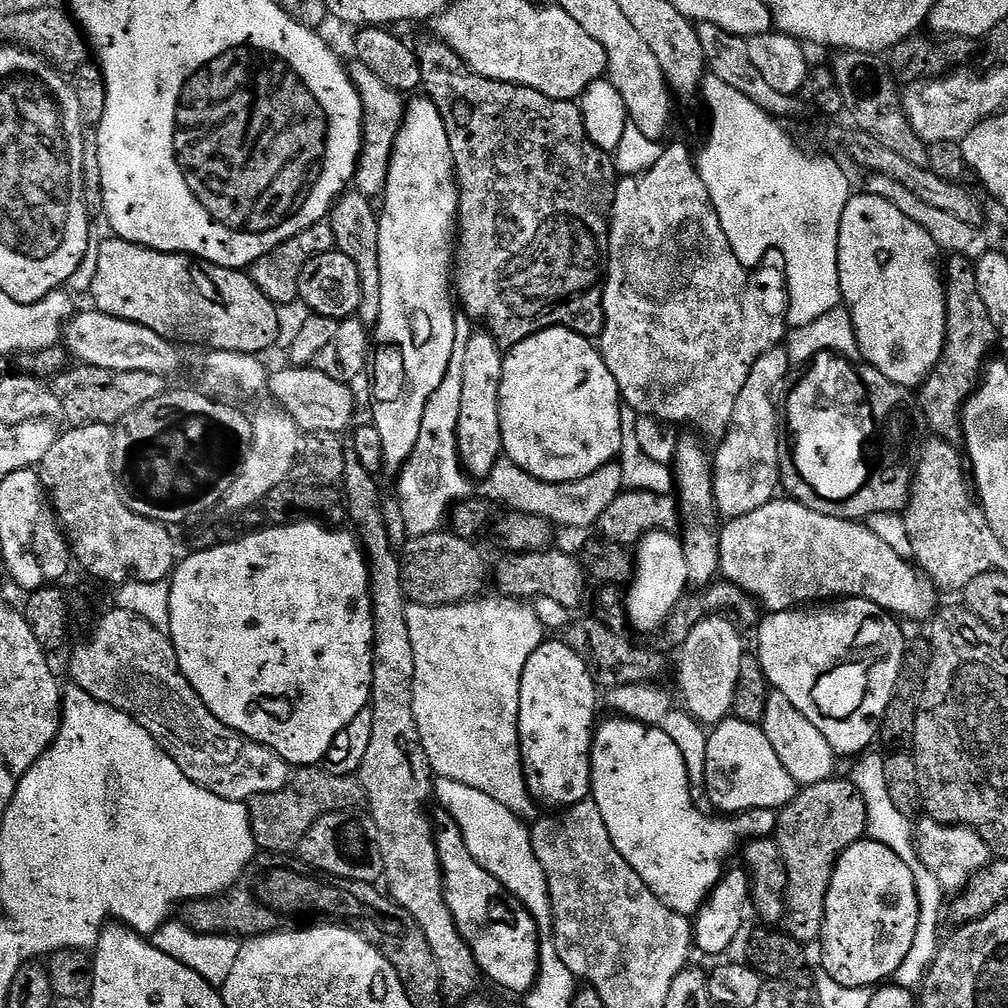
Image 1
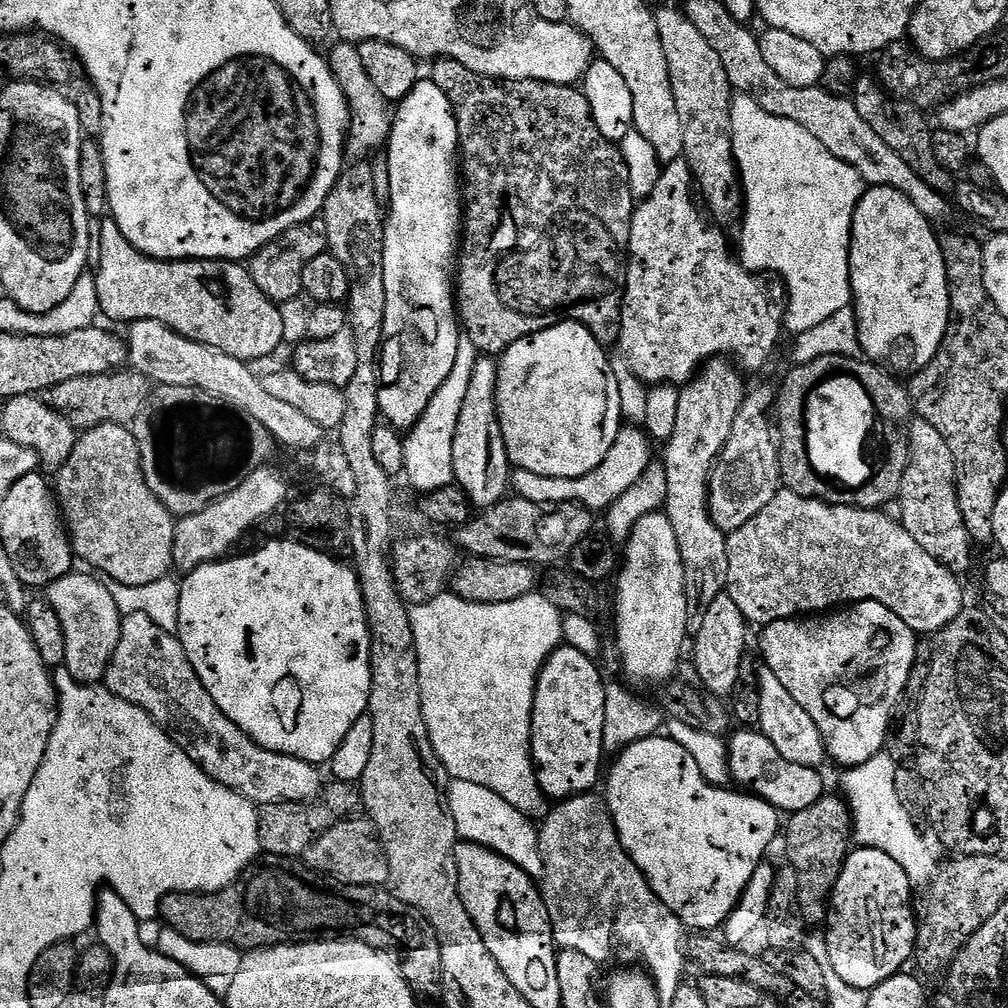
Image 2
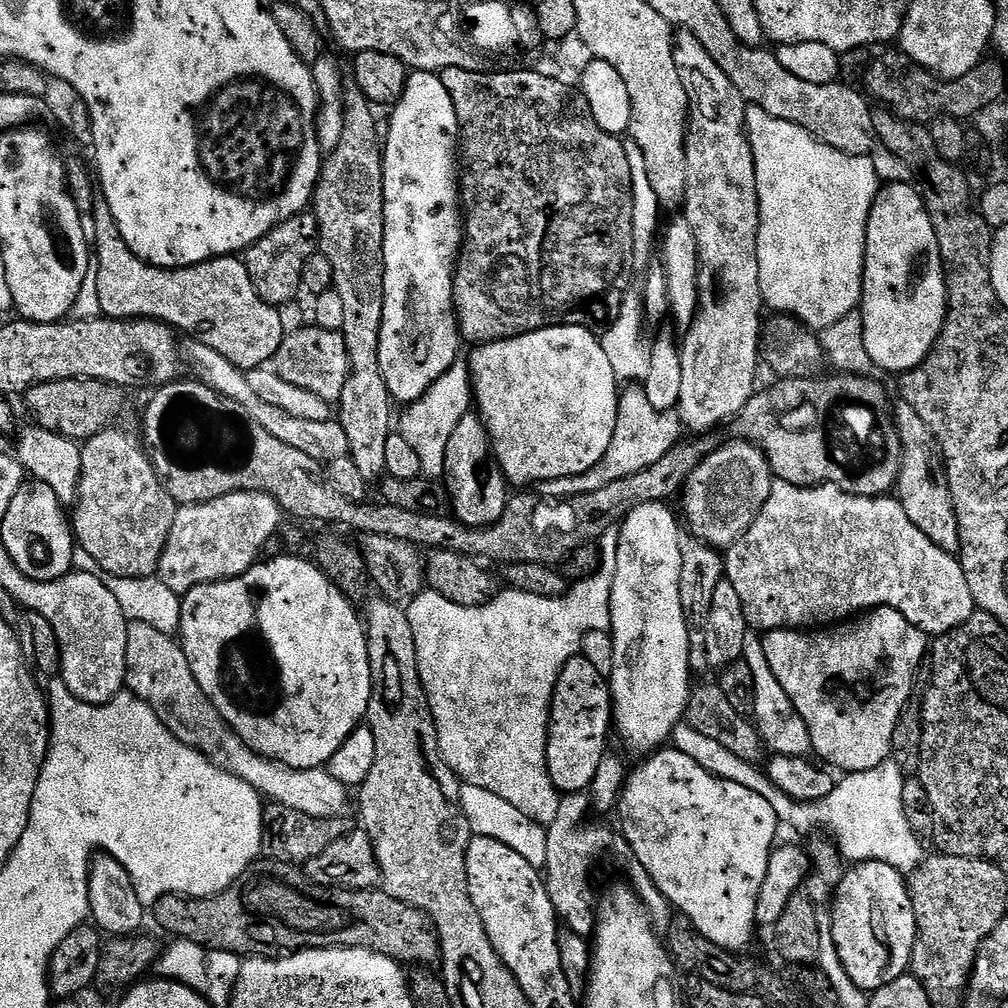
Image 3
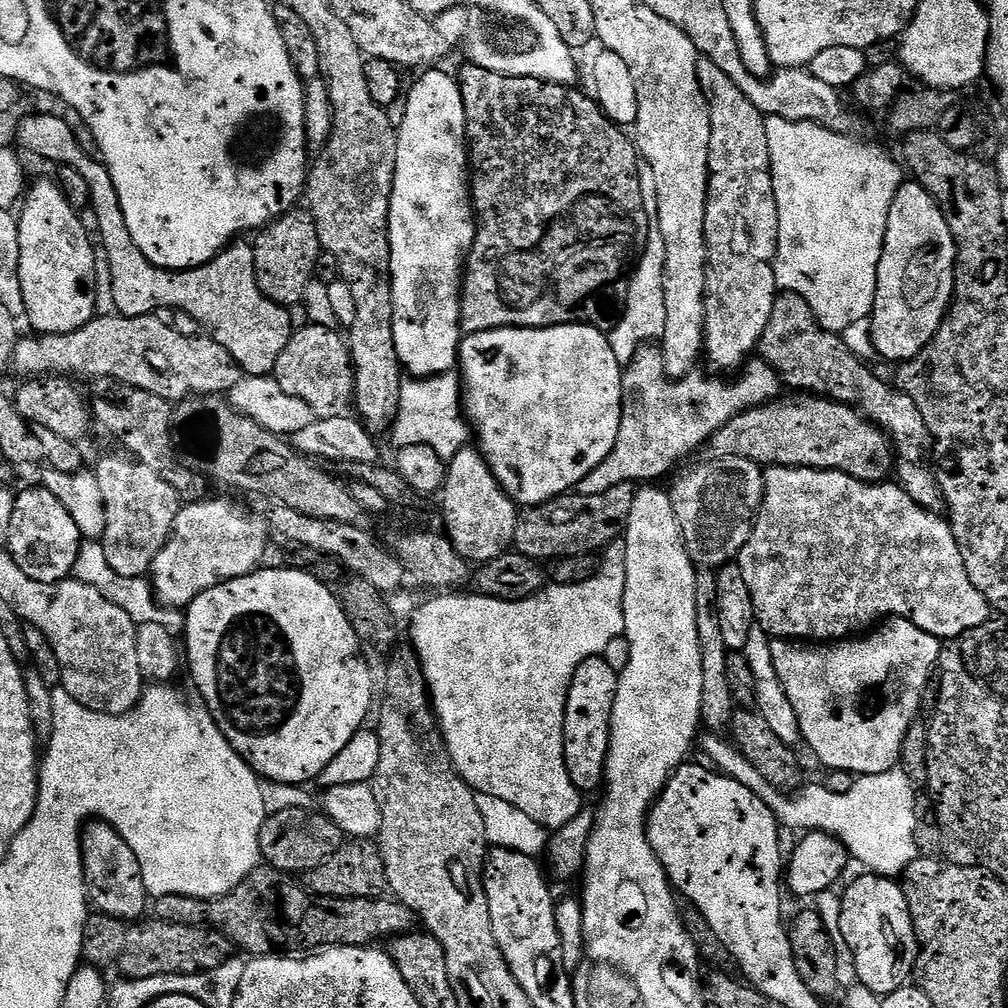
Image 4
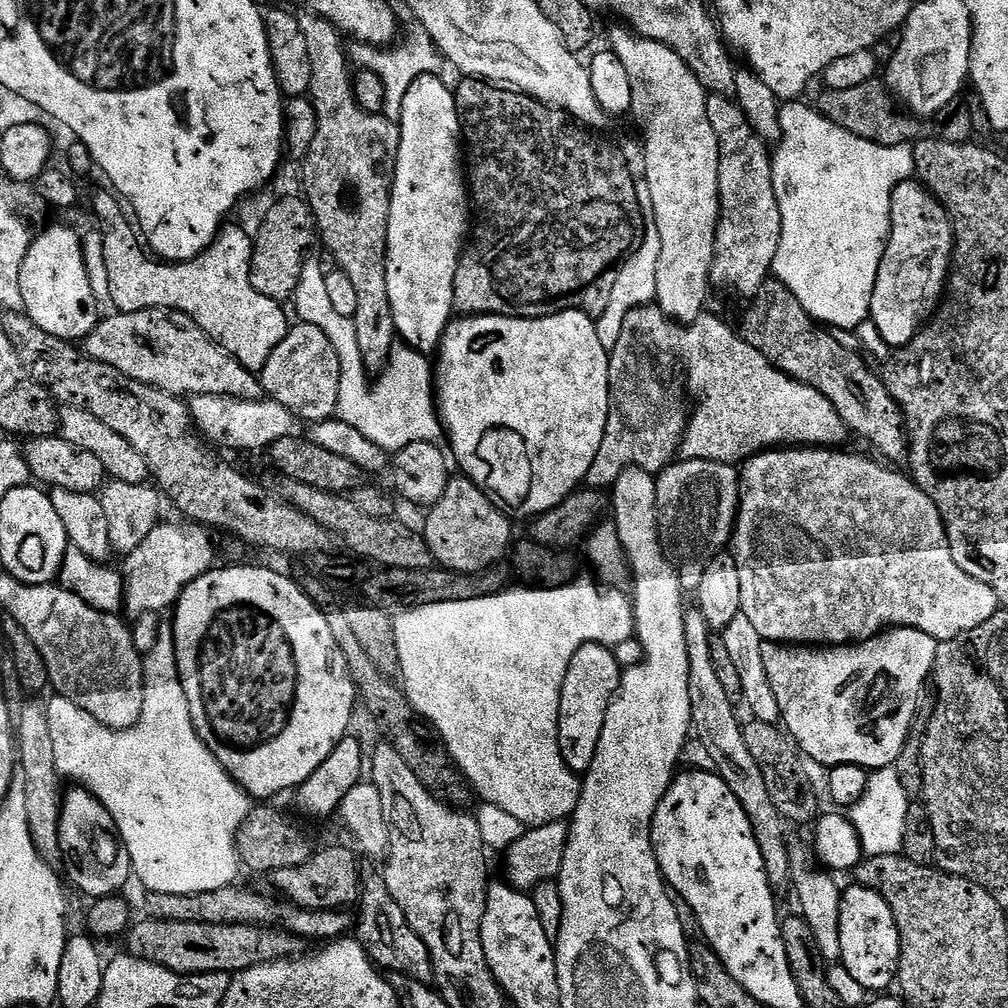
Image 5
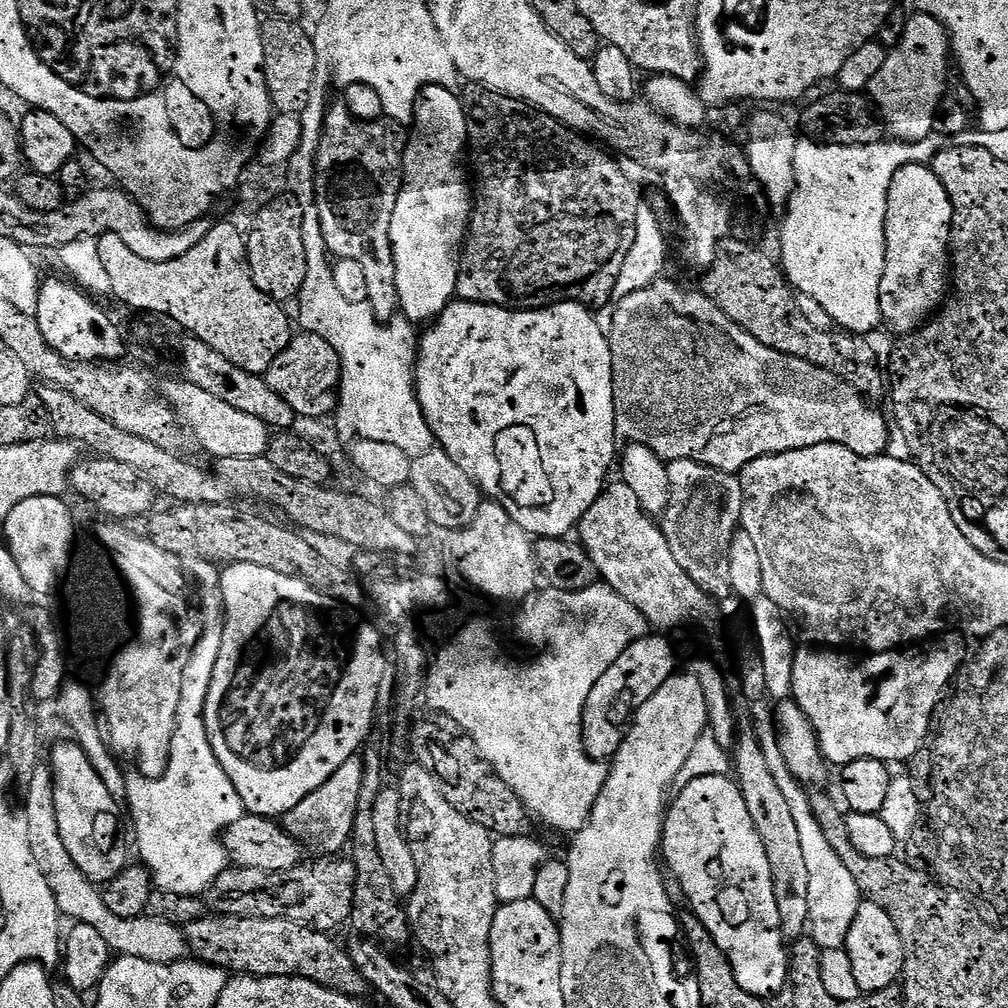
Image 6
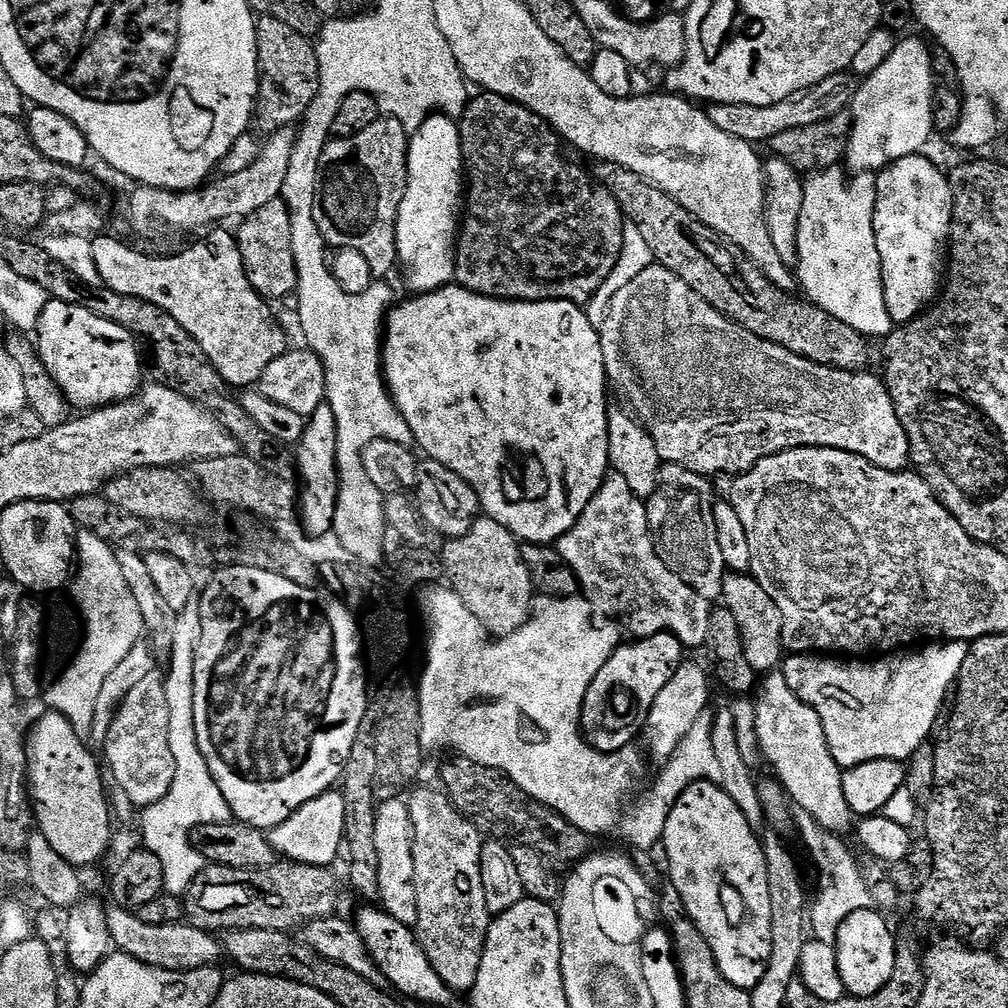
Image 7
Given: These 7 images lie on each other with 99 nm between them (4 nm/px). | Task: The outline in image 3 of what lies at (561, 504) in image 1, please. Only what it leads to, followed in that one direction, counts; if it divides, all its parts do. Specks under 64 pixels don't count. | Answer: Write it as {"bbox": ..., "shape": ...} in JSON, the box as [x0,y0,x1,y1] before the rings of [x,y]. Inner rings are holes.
{"bbox":[542,386,682,498],"shape":[[[632,386],[629,392],[620,392],[620,405],[618,406],[618,418],[614,438],[606,450],[606,454],[590,470],[586,470],[581,476],[567,476],[557,480],[545,480],[542,485],[543,495],[548,498],[567,498],[569,496],[581,496],[590,494],[594,490],[602,490],[602,486],[610,486],[610,482],[618,482],[630,474],[638,474],[658,458],[666,458],[670,449],[681,443],[682,425],[680,417],[675,411],[659,412],[650,406],[650,398],[646,398],[643,387]]]}

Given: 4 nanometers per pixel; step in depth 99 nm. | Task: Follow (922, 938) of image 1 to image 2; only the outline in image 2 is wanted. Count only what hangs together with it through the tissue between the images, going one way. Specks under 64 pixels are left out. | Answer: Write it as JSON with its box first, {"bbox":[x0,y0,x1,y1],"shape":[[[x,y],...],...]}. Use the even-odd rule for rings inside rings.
{"bbox":[843,752,938,889],"shape":[[[879,752],[870,762],[864,762],[853,768],[848,768],[844,776],[843,799],[848,802],[848,809],[852,811],[852,830],[854,840],[861,848],[880,850],[882,854],[890,854],[902,870],[906,870],[906,878],[917,889],[927,889],[938,875],[938,864],[919,832],[916,821],[906,814],[905,807],[897,795],[895,774],[897,765],[888,752]]]}

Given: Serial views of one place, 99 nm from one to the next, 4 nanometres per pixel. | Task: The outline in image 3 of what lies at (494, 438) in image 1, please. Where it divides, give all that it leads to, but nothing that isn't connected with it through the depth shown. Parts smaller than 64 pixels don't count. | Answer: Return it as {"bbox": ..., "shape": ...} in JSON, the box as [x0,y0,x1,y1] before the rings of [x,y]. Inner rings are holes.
{"bbox":[444,410,510,528],"shape":[[[469,410],[462,422],[458,422],[454,434],[450,434],[444,471],[455,519],[467,528],[489,528],[502,518],[502,510],[506,510],[508,505],[510,485],[496,461],[484,420],[475,411]]]}

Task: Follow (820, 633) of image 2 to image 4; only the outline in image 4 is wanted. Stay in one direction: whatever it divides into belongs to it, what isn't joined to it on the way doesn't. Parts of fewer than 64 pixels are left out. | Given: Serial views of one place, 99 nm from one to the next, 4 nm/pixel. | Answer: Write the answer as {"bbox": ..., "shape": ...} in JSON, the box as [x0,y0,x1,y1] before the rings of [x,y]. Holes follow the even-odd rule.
{"bbox":[770,618,942,777],"shape":[[[888,618],[872,631],[857,635],[860,636],[857,640],[841,638],[835,642],[812,644],[791,644],[776,638],[770,646],[770,658],[774,658],[774,670],[782,690],[790,706],[794,706],[794,714],[798,714],[803,743],[812,747],[813,754],[825,764],[825,769],[850,772],[857,777],[882,774],[897,767],[908,727],[917,719],[919,712],[916,711],[920,708],[928,675],[931,672],[933,675],[939,665],[942,647],[940,637],[931,636],[909,620]]]}

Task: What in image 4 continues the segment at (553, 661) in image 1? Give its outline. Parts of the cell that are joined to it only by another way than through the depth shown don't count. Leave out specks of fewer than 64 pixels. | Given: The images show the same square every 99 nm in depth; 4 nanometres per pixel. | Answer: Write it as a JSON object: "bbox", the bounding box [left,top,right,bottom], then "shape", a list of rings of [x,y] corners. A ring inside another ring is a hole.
{"bbox":[562,655,618,794],"shape":[[[603,655],[591,656],[578,666],[568,687],[568,698],[562,705],[562,727],[564,730],[564,762],[570,774],[570,782],[574,782],[581,794],[588,794],[601,787],[604,777],[604,763],[608,760],[608,731],[612,707],[616,697],[618,672],[611,669]]]}

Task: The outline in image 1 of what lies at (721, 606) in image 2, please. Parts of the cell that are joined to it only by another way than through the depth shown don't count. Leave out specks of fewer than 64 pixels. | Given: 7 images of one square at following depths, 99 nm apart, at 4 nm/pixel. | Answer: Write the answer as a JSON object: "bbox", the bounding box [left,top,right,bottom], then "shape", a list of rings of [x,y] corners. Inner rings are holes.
{"bbox":[679,615,746,726],"shape":[[[723,615],[708,616],[690,630],[690,638],[679,645],[680,652],[680,692],[684,695],[683,707],[701,725],[715,726],[727,719],[732,711],[734,690],[738,686],[738,666],[742,666],[742,658],[746,655],[741,629],[735,628]]]}

